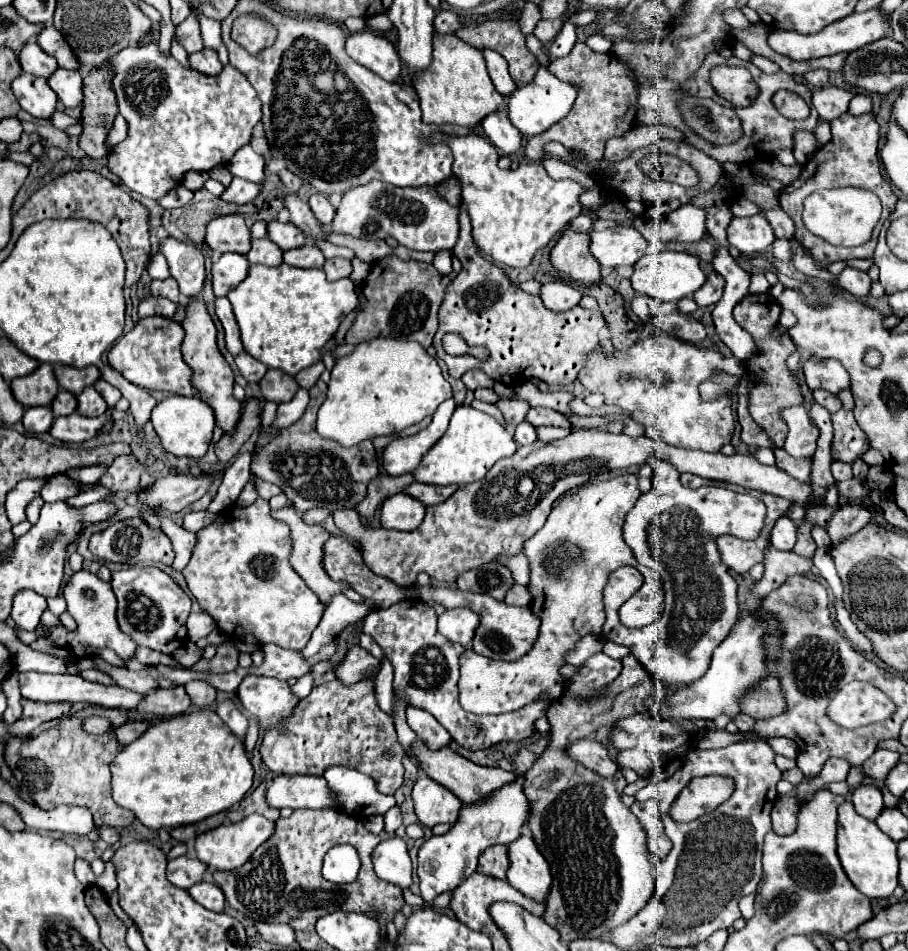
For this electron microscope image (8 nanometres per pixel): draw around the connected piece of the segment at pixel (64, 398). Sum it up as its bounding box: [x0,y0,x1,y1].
[50,391,76,417]

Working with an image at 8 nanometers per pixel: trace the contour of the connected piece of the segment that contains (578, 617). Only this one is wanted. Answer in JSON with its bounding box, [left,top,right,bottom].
[460,473,640,715]

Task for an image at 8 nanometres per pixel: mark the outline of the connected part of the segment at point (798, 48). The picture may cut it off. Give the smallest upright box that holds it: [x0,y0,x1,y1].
[768,9,888,61]

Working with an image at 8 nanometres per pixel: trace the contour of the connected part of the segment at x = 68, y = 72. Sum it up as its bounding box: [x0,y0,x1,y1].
[48,69,82,109]

